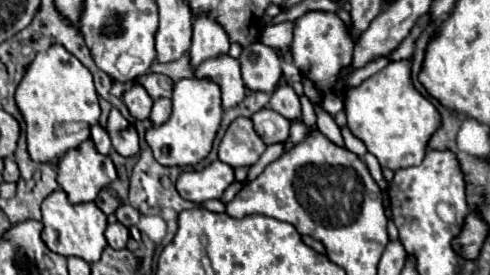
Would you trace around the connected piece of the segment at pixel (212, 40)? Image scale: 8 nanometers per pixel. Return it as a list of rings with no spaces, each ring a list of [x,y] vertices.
[[[194,17],[192,27],[192,45],[190,45],[190,65],[196,69],[202,61],[220,57],[228,53],[230,41],[226,31],[210,17]]]

